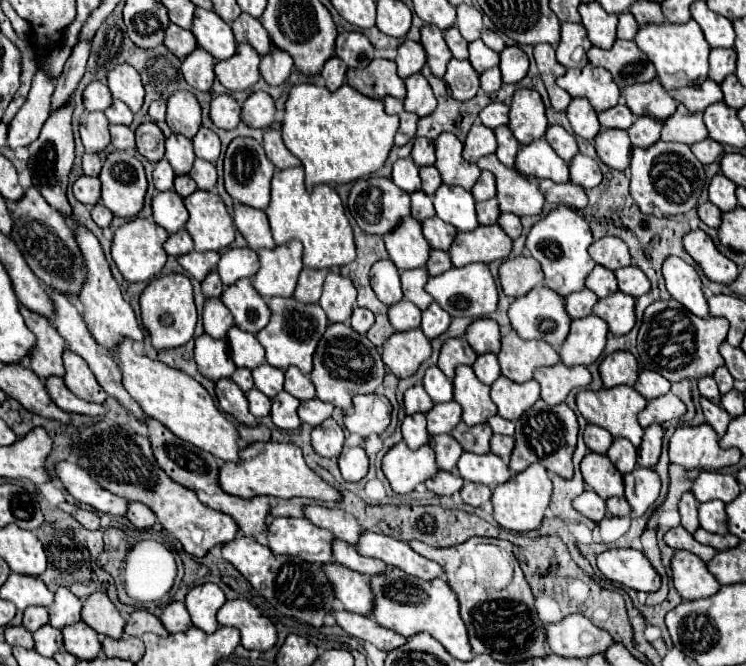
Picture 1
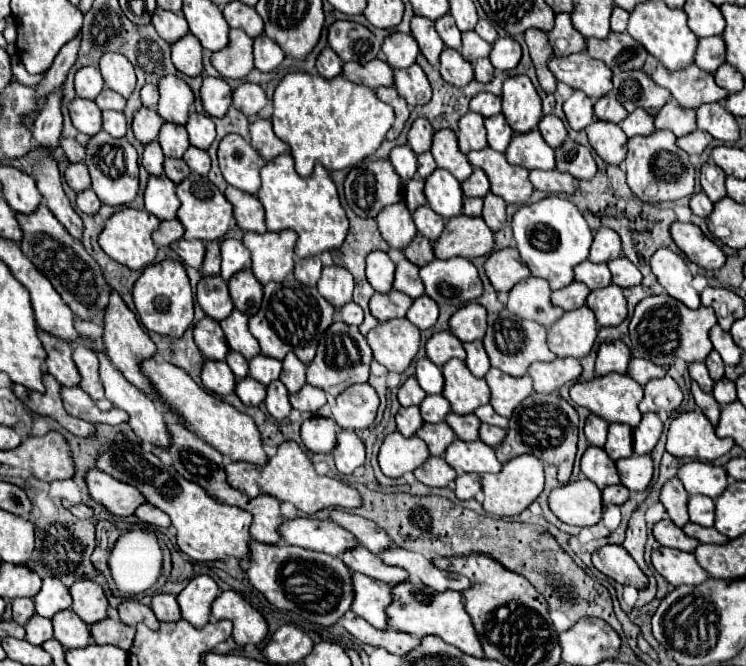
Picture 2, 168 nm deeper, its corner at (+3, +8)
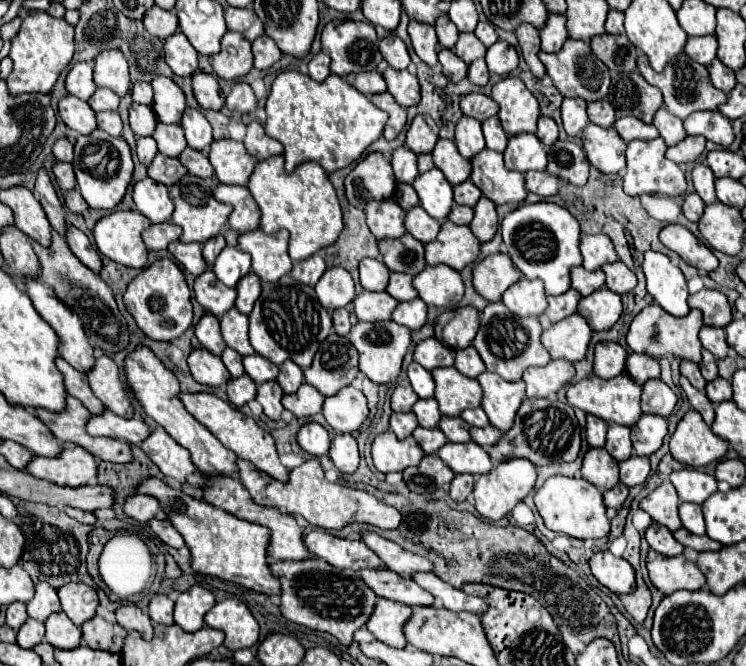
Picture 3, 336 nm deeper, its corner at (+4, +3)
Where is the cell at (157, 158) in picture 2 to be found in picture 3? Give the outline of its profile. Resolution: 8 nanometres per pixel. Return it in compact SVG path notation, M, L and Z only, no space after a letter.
M150 136L148 138L136 138L136 154L144 166L150 166L152 158L158 154L154 138L150 138Z

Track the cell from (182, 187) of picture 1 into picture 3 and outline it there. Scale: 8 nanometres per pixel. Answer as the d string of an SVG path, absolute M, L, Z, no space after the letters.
M156 154L154 162L148 166L148 176L168 188L186 174L188 170L178 162L178 158L168 158L164 154Z

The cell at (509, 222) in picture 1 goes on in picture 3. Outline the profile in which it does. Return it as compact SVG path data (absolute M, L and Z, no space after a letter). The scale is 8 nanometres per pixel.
M482 196L478 200L478 204L474 206L474 218L470 222L470 230L472 234L480 240L480 242L488 242L494 238L496 230L498 230L498 218L496 218L496 206L494 202L490 202L486 196Z

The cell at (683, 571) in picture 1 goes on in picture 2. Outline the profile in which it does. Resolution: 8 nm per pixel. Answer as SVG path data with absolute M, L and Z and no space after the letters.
M655 547L651 553L653 567L667 579L669 585L701 585L707 579L707 571L695 561L693 553L685 553L669 547Z

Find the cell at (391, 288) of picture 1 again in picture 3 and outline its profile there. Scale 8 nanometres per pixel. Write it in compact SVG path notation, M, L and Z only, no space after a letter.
M362 258L362 262L358 264L358 270L360 270L360 284L364 290L370 290L370 292L386 290L390 272L378 258Z

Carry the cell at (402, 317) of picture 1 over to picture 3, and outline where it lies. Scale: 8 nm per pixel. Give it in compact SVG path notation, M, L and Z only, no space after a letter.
M360 292L352 302L356 318L364 322L390 320L396 304L398 300L394 300L388 292Z

